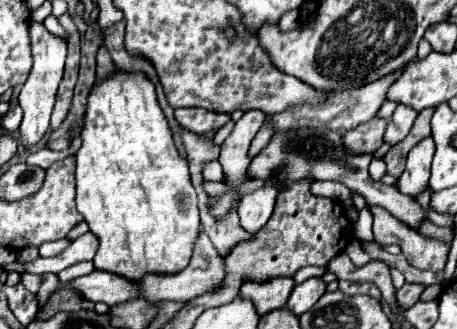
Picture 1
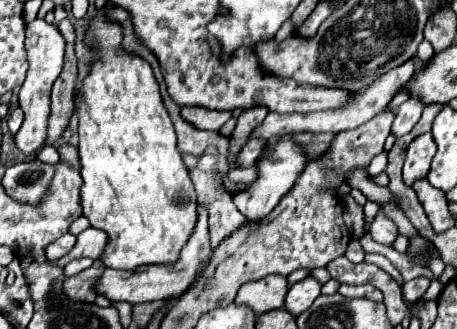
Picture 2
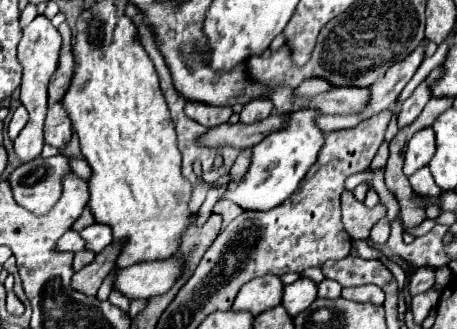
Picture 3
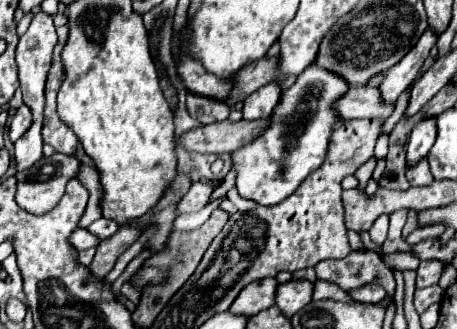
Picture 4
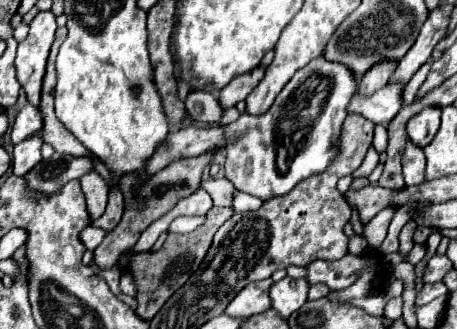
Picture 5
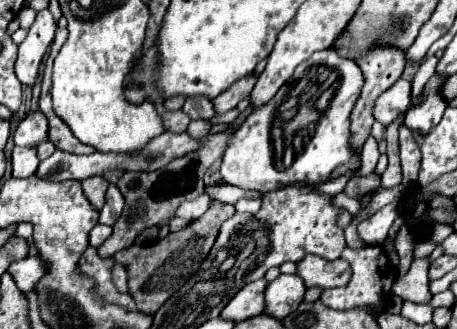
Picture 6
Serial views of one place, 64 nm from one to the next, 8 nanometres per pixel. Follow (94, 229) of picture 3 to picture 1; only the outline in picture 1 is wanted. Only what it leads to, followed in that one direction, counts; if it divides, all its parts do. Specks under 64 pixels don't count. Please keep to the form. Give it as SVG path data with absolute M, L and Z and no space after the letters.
M86 232L82 234L80 238L76 238L70 248L66 248L62 254L54 256L54 258L36 258L34 262L30 264L20 264L20 262L12 262L12 264L6 264L4 270L6 272L32 272L32 274L44 274L44 272L54 272L58 274L60 270L76 264L76 262L82 262L82 260L92 260L94 254L96 254L96 248L100 246L100 240L96 240L96 236L92 236L92 232Z

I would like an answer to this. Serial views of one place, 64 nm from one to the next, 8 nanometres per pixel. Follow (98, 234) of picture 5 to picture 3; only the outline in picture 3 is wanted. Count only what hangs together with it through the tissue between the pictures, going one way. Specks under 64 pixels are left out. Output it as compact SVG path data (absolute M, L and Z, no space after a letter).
M70 230L68 234L64 234L64 236L60 238L58 248L60 248L60 250L70 250L70 252L80 252L80 250L84 250L84 242L82 242L80 232Z

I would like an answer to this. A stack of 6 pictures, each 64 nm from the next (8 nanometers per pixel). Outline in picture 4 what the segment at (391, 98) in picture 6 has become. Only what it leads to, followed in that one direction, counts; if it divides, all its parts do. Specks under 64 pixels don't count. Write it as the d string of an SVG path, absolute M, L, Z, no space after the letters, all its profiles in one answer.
M352 86L348 94L336 106L342 120L350 118L380 118L382 122L394 112L394 104L384 104L380 100L378 88Z

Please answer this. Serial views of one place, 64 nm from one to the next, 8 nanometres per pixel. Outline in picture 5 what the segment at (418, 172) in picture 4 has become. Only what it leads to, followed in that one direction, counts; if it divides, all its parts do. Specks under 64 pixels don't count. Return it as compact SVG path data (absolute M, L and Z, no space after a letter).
M406 138L406 148L402 154L406 186L416 186L424 182L424 166L426 166L426 158L424 158L422 148L416 148L416 144L412 144L412 140Z

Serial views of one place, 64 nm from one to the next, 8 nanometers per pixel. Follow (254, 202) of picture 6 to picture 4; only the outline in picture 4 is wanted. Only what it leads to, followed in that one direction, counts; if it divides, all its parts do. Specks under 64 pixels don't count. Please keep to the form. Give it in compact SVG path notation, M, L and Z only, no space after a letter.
M232 188L232 190L228 190L228 194L226 194L226 198L240 210L240 212L246 212L246 210L252 210L252 208L256 208L258 204L252 204L252 200L244 200L238 192L236 192L236 188Z

